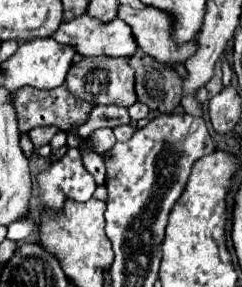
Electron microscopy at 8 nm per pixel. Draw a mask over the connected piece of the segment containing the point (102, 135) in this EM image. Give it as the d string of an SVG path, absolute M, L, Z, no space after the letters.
M98 129L98 131L94 131L94 133L92 133L90 141L92 141L94 151L96 151L96 153L100 153L100 155L104 155L106 151L110 151L110 149L114 147L116 137L114 137L112 129Z

